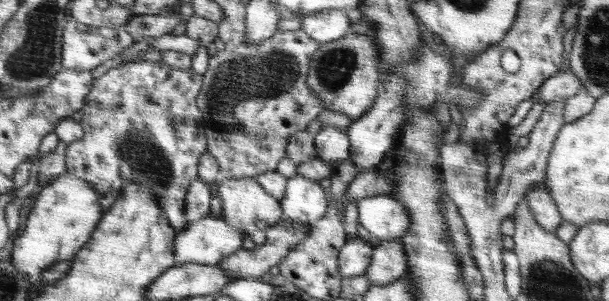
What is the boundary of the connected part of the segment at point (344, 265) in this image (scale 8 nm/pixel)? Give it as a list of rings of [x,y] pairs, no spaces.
[[[359,235],[348,238],[339,255],[338,270],[342,274],[342,279],[365,273],[370,265],[374,248],[375,246]]]

